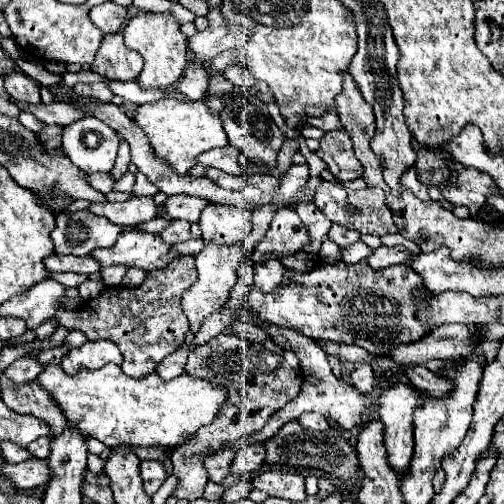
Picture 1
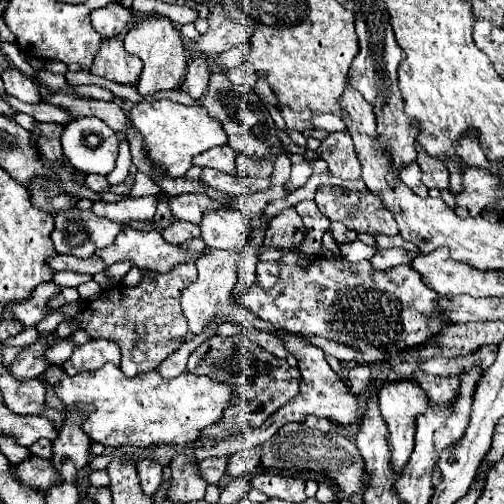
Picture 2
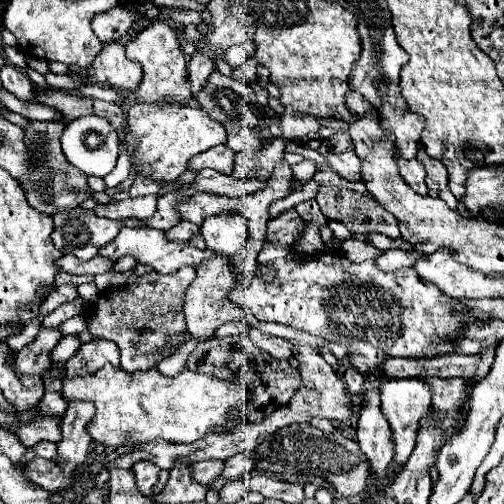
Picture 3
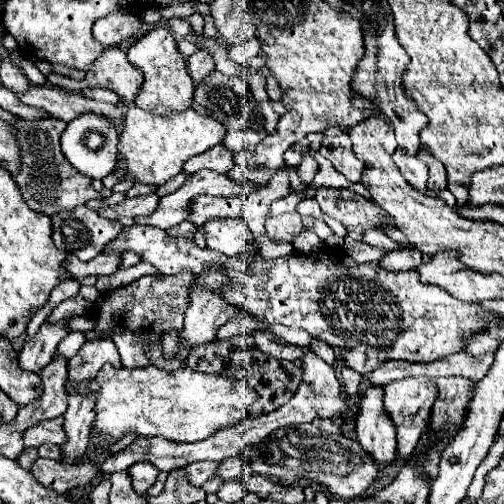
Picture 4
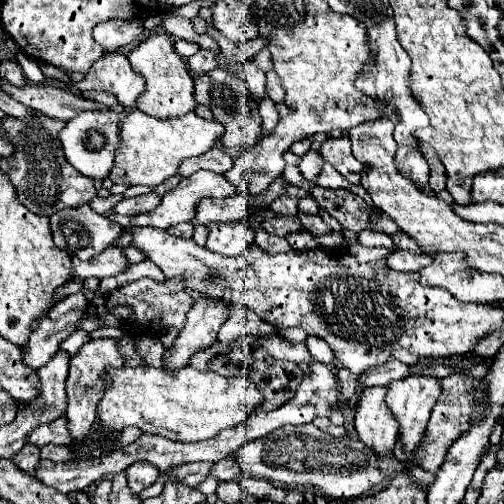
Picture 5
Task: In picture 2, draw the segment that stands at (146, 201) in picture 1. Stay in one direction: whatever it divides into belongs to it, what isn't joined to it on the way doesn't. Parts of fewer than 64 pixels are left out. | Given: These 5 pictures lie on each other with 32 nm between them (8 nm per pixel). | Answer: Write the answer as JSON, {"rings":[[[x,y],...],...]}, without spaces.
{"rings":[[[128,196],[114,203],[97,201],[92,210],[98,217],[106,217],[120,224],[126,224],[130,220],[150,220],[156,212],[156,196],[144,196],[144,198]]]}

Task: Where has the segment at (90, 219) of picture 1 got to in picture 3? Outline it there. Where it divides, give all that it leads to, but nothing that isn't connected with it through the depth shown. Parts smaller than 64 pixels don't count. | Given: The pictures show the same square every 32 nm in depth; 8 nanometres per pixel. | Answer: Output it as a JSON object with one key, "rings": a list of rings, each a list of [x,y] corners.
{"rings":[[[84,208],[58,212],[52,216],[52,220],[54,246],[62,254],[74,254],[80,260],[94,258],[94,246],[102,248],[104,244],[112,242],[124,226],[118,220],[100,218],[92,210]]]}

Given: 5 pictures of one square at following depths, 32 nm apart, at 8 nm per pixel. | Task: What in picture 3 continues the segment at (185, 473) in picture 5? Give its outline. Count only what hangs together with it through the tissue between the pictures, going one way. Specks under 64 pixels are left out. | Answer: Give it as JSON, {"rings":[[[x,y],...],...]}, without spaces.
{"rings":[[[206,460],[206,462],[190,464],[190,468],[192,468],[192,476],[194,476],[196,482],[200,480],[202,484],[210,484],[210,482],[214,482],[214,480],[220,476],[220,472],[222,472],[222,468],[224,468],[224,462]]]}

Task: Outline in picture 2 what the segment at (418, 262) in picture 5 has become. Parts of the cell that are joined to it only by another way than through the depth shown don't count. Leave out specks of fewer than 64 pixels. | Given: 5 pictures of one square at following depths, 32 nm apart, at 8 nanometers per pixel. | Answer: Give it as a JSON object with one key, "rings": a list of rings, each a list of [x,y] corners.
{"rings":[[[388,248],[388,250],[378,250],[378,254],[372,258],[372,264],[376,270],[392,270],[402,264],[412,264],[416,258],[416,252],[408,252],[404,248]]]}

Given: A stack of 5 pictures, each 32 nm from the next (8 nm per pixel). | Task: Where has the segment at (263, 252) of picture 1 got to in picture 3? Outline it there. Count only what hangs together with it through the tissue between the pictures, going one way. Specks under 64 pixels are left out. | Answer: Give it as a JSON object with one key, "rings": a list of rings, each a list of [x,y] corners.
{"rings":[[[288,210],[268,220],[268,240],[276,244],[292,246],[300,238],[300,230],[304,230],[304,222],[296,210]]]}

